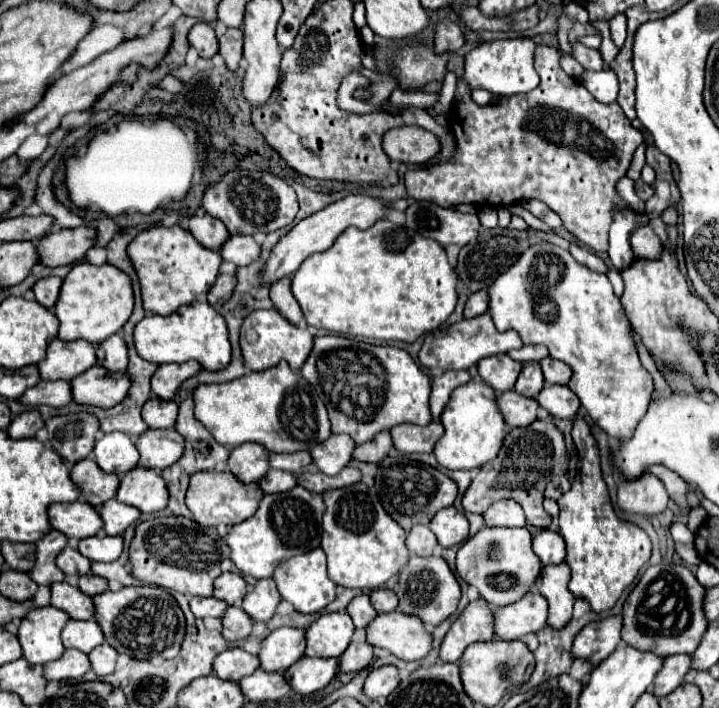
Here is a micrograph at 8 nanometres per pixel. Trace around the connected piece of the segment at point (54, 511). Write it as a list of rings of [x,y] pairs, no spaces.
[[[84,499],[72,503],[52,503],[48,507],[50,527],[64,533],[72,541],[92,537],[94,531],[102,531],[102,519]]]

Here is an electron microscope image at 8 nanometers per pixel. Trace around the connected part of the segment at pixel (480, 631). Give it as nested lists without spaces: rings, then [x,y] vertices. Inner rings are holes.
[[[484,599],[468,603],[468,607],[452,623],[450,631],[442,639],[440,649],[438,649],[438,657],[446,663],[456,663],[468,645],[472,645],[476,641],[494,639],[490,615],[492,615],[492,611],[488,609]]]

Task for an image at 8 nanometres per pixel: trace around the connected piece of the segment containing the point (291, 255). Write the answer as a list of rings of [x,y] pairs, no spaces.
[[[348,195],[328,207],[324,207],[322,211],[302,219],[300,223],[296,223],[284,237],[280,237],[280,241],[274,245],[266,265],[262,267],[262,277],[260,283],[262,285],[272,285],[282,277],[292,277],[294,271],[302,265],[302,261],[306,257],[310,257],[312,253],[320,253],[326,251],[330,245],[334,245],[334,241],[338,239],[338,235],[348,229],[348,227],[358,227],[358,229],[368,229],[372,227],[378,219],[382,219],[386,215],[388,207],[384,201],[368,197],[368,195]]]

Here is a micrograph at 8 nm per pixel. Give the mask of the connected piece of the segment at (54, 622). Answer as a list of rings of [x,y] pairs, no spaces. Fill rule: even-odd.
[[[40,607],[30,609],[26,617],[22,617],[18,627],[18,641],[22,645],[22,655],[32,665],[46,665],[58,659],[64,653],[60,631],[66,625],[66,613],[56,607]]]

